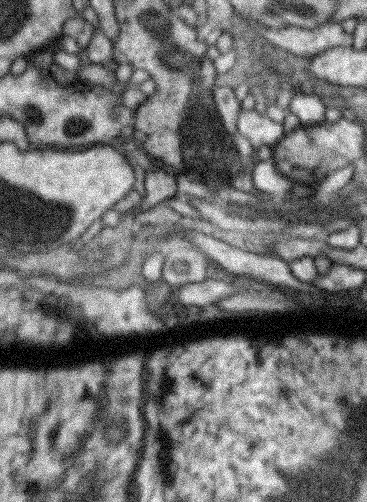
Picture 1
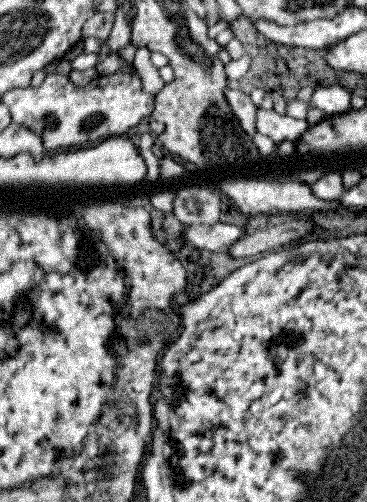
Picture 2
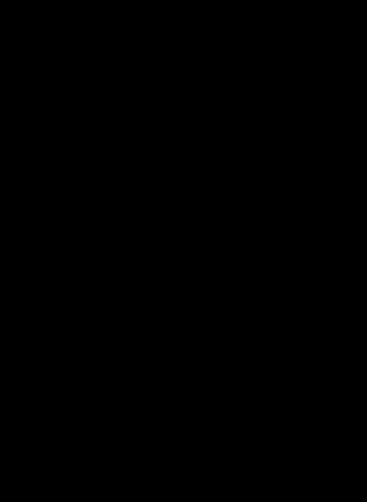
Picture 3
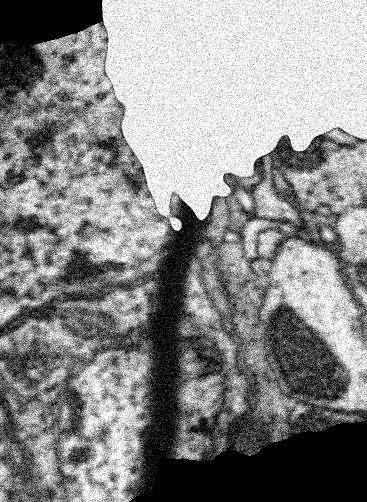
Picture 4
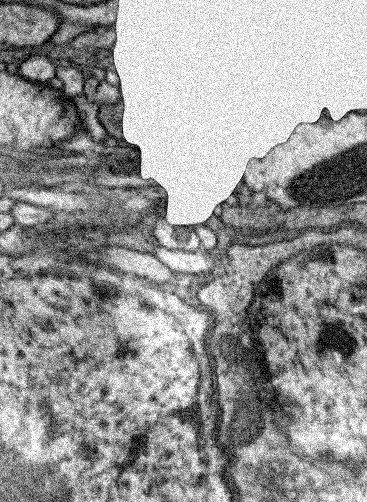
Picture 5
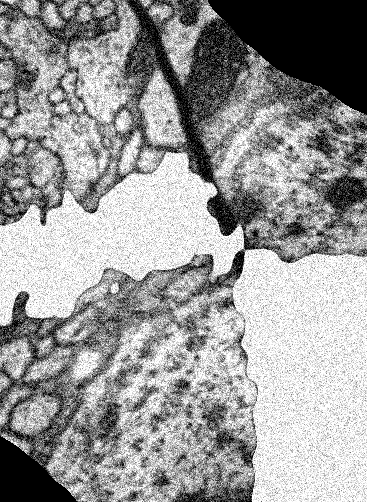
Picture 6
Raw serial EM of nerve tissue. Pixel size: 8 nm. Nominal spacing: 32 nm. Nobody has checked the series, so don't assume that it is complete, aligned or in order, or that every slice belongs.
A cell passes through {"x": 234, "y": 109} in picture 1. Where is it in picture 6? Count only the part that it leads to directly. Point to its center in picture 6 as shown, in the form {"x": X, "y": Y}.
{"x": 43, "y": 165}

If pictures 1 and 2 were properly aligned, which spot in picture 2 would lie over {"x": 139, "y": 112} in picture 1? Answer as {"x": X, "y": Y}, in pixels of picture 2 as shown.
{"x": 156, "y": 100}

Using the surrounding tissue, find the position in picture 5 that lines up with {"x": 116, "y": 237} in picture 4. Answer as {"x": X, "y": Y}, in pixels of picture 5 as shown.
{"x": 172, "y": 381}

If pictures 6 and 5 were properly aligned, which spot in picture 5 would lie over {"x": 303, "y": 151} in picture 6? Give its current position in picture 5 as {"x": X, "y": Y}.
{"x": 339, "y": 282}

